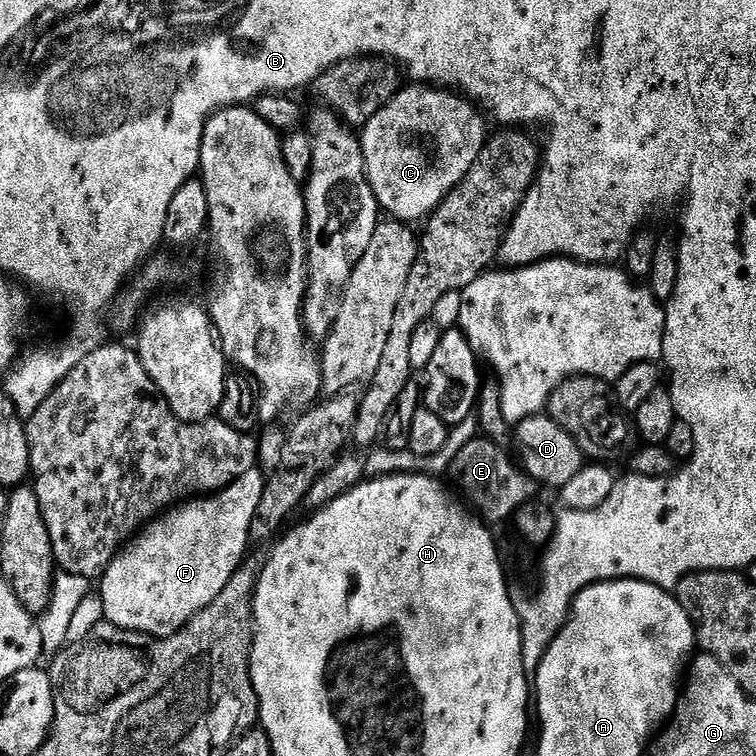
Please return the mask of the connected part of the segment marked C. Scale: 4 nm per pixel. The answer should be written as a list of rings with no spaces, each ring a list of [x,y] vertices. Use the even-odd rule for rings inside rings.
[[[428,86],[401,87],[396,97],[378,110],[359,133],[364,155],[364,175],[376,195],[376,203],[391,219],[401,222],[423,221],[432,215],[457,186],[466,178],[470,166],[486,143],[483,115],[468,116],[473,105],[452,90],[433,90]]]

